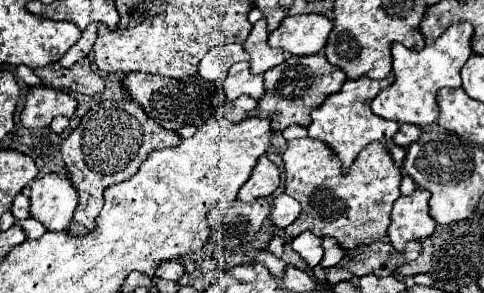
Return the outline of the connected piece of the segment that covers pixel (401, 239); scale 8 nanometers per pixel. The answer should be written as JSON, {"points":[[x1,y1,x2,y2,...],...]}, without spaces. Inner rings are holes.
{"points":[[415,190,411,196,401,196,391,212,391,226,389,226,389,242,397,252,405,250,405,244,411,240,423,240,429,238,435,230,437,222,429,216,429,192,427,190]]}

